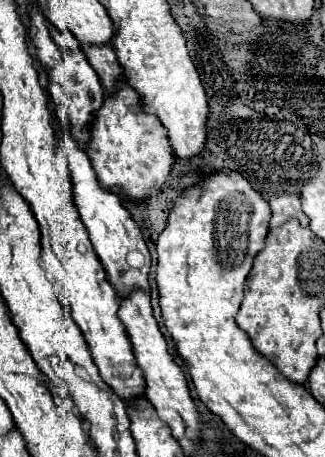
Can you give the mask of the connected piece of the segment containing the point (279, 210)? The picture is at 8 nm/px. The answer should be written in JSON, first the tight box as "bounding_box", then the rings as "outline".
{"bounding_box":[269,193,309,229],"outline":[[[283,193],[283,195],[277,195],[269,201],[271,205],[271,221],[269,221],[269,229],[273,227],[279,227],[283,225],[287,219],[299,219],[299,223],[303,227],[307,227],[309,219],[305,217],[305,213],[301,211],[301,199],[299,195],[289,195],[289,193]]]}

